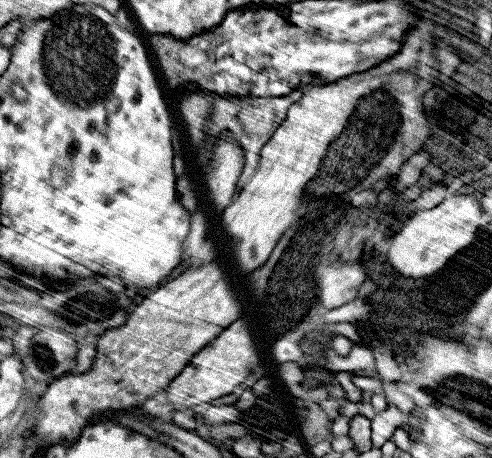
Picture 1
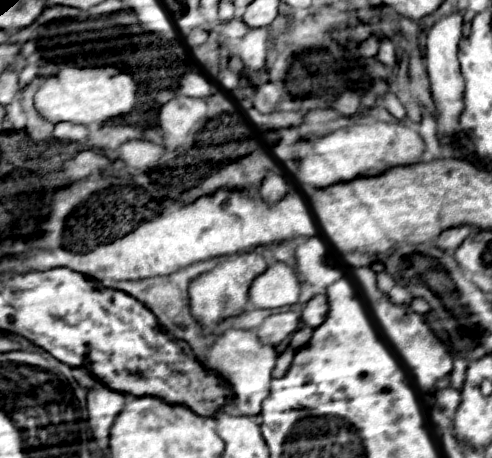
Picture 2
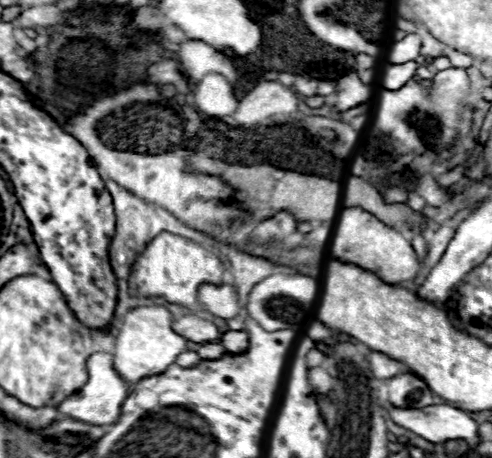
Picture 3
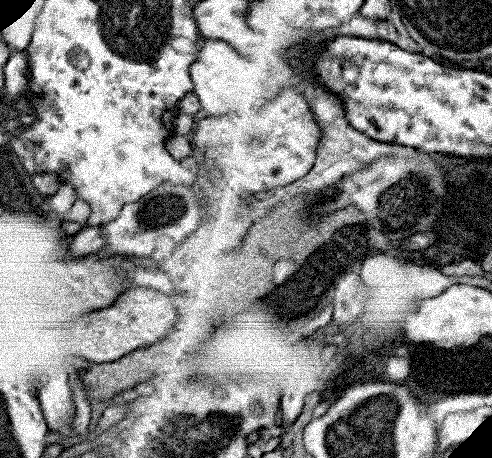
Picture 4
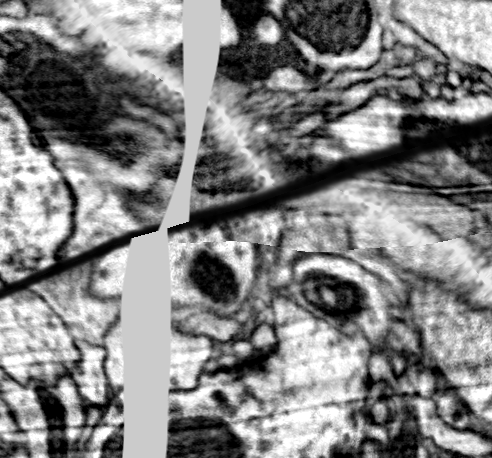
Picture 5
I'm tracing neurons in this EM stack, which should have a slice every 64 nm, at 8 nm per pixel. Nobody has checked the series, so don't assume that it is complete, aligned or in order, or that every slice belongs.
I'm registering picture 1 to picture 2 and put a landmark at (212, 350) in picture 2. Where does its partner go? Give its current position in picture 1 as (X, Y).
(192, 107)

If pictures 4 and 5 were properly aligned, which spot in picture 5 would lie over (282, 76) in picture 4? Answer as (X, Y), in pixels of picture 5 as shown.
(100, 297)

